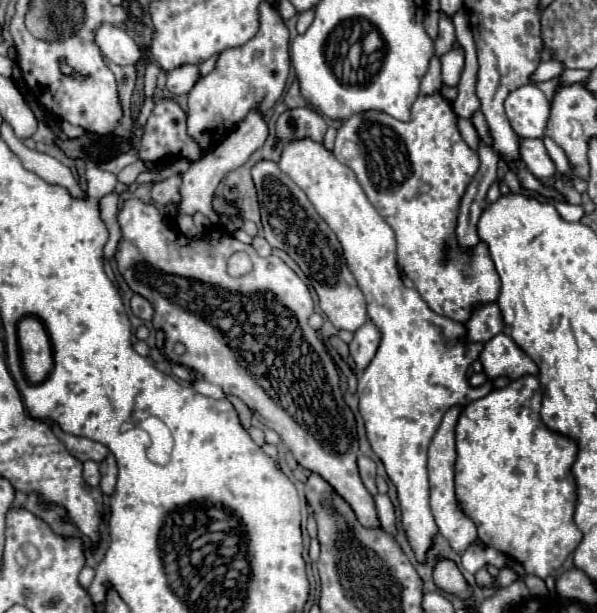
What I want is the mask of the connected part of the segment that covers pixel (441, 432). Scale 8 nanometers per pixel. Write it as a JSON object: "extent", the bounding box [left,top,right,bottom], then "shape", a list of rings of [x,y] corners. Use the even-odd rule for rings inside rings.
{"extent":[428,406,478,555],"shape":[[[455,406],[444,415],[444,419],[430,443],[430,449],[428,449],[428,473],[430,473],[430,507],[432,507],[432,515],[436,519],[436,525],[438,525],[440,533],[448,539],[450,547],[462,555],[470,545],[478,543],[478,533],[476,533],[472,519],[466,517],[462,513],[462,509],[458,507],[456,495],[454,495],[454,459],[456,459],[454,434],[456,421],[458,421],[456,413],[460,413],[460,411],[462,411],[462,407]]]}

